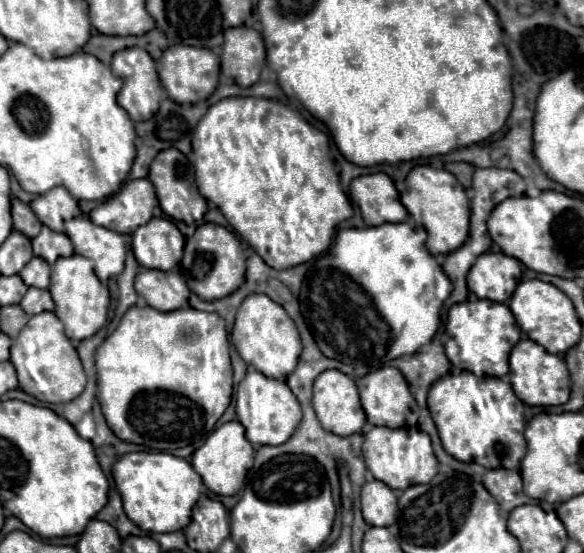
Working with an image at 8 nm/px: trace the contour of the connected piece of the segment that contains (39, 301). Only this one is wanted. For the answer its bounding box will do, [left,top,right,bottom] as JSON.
[21,287,53,317]

